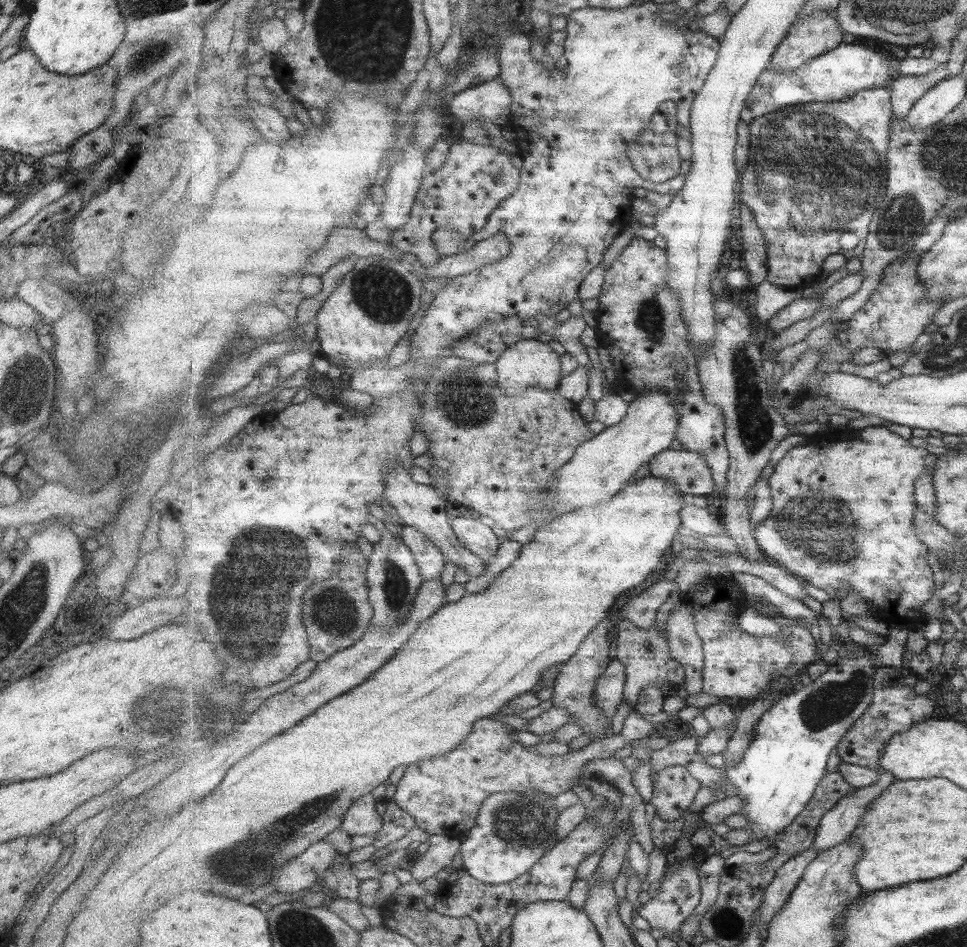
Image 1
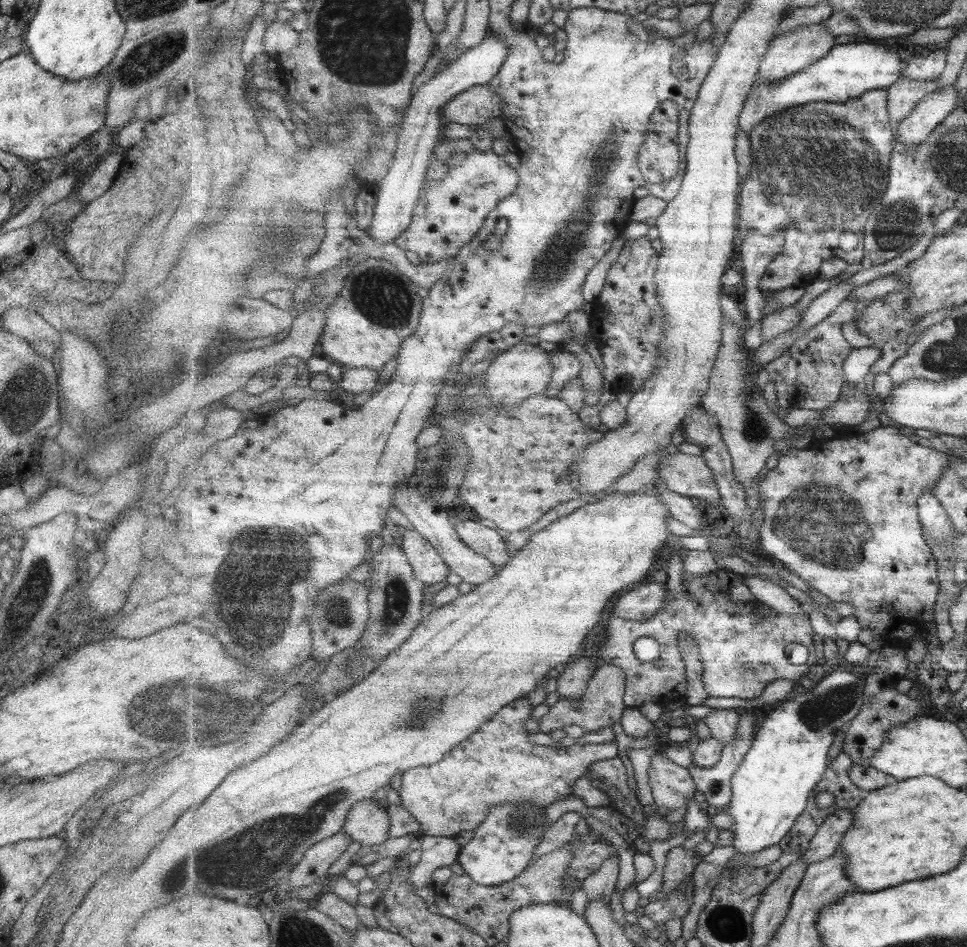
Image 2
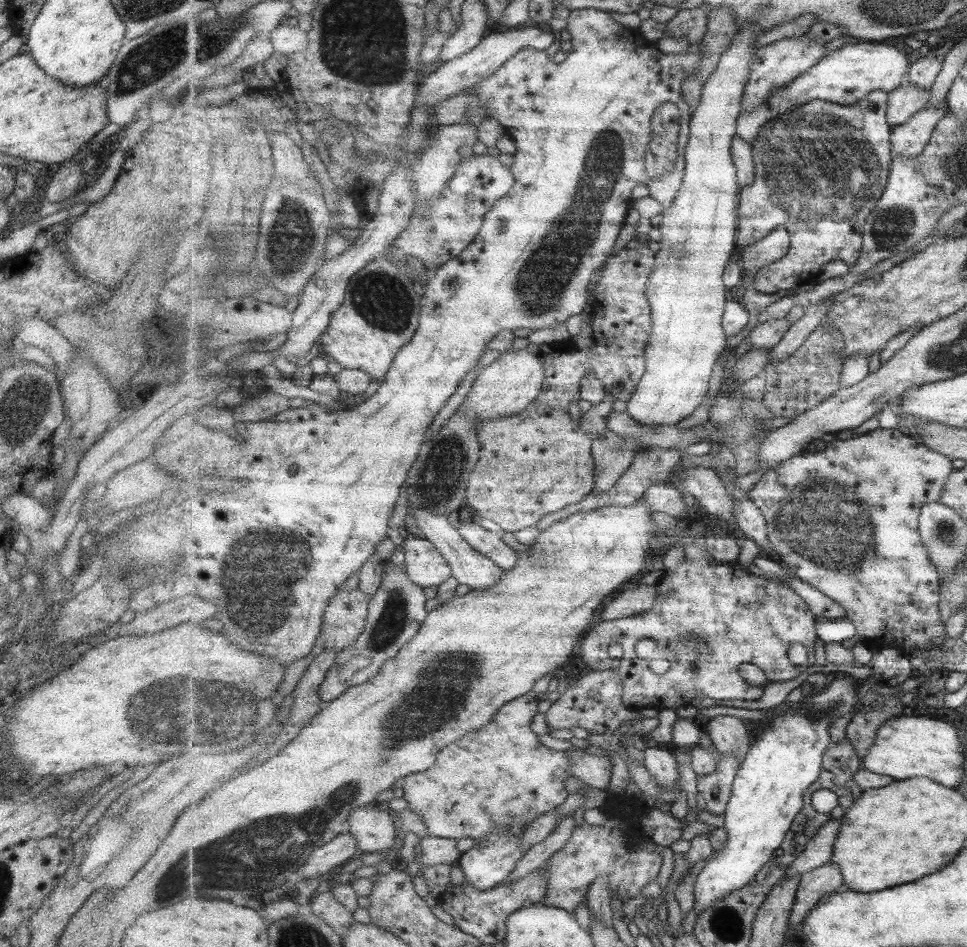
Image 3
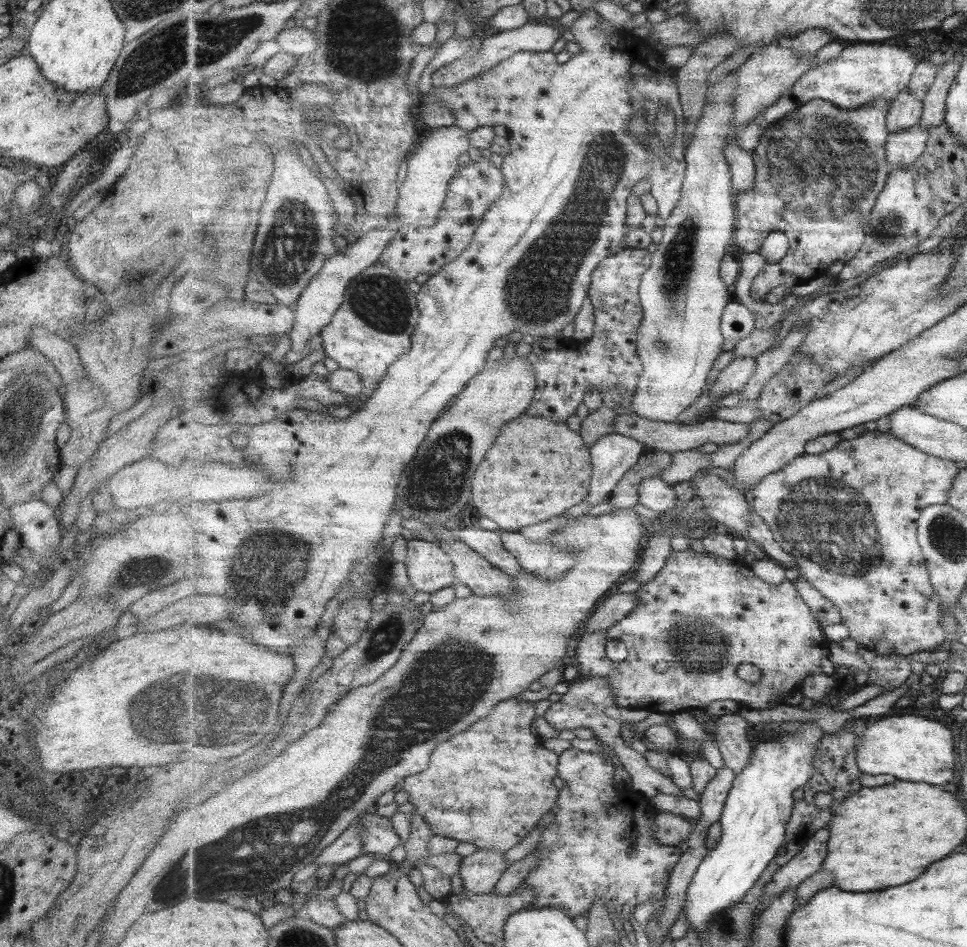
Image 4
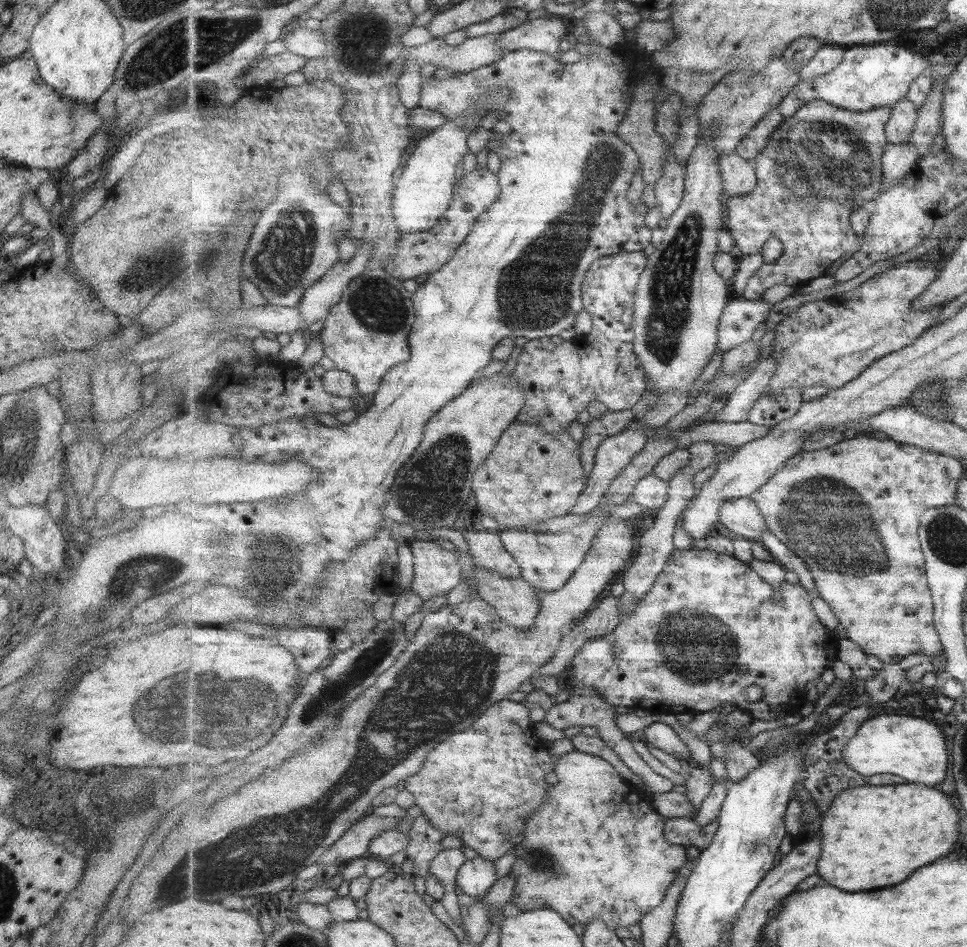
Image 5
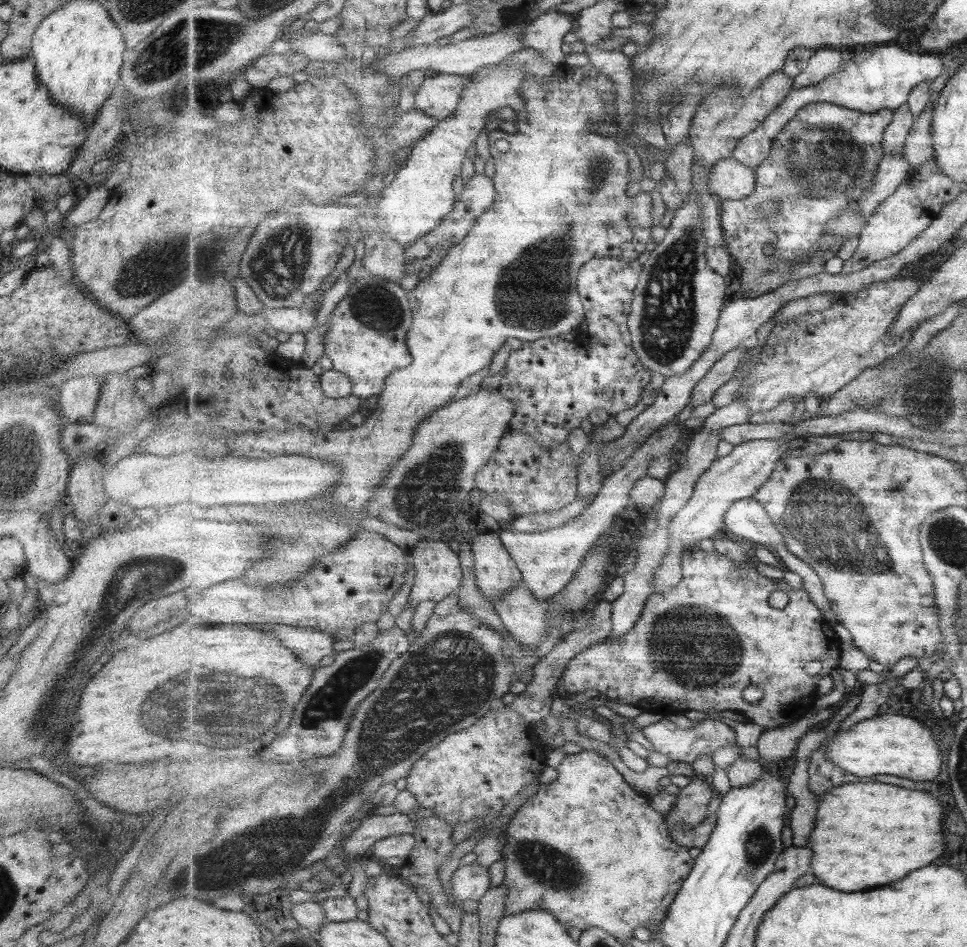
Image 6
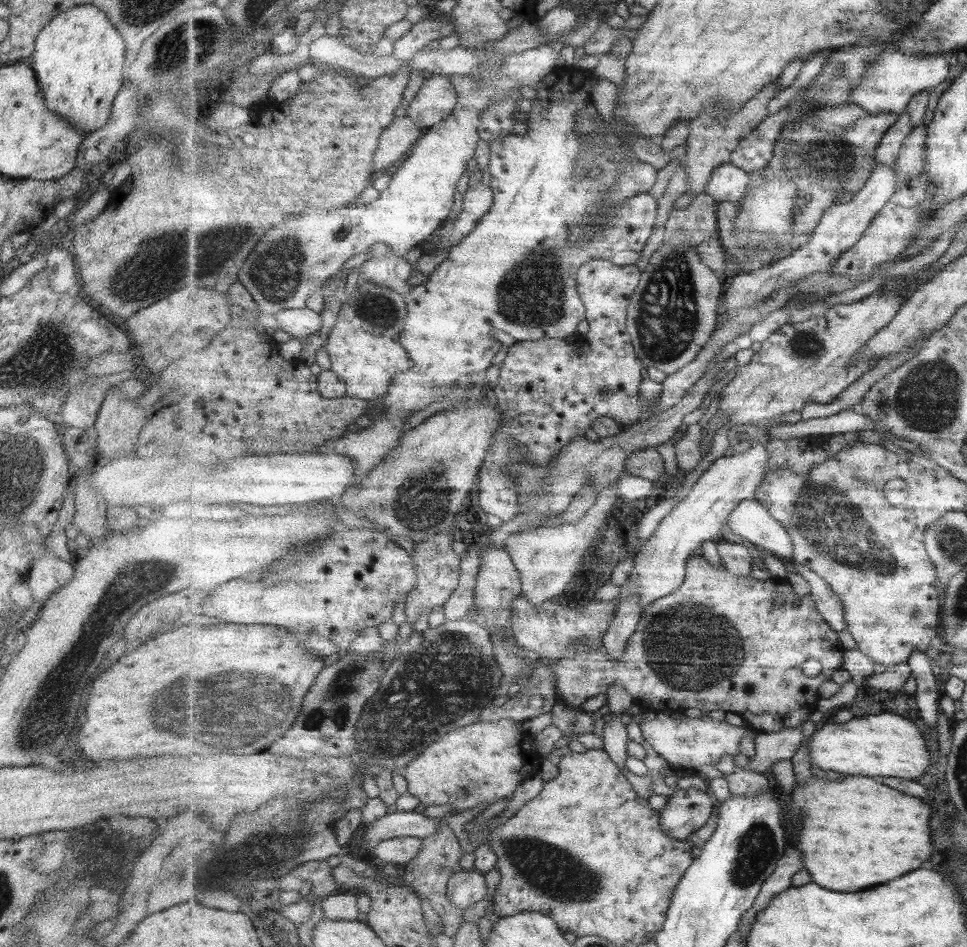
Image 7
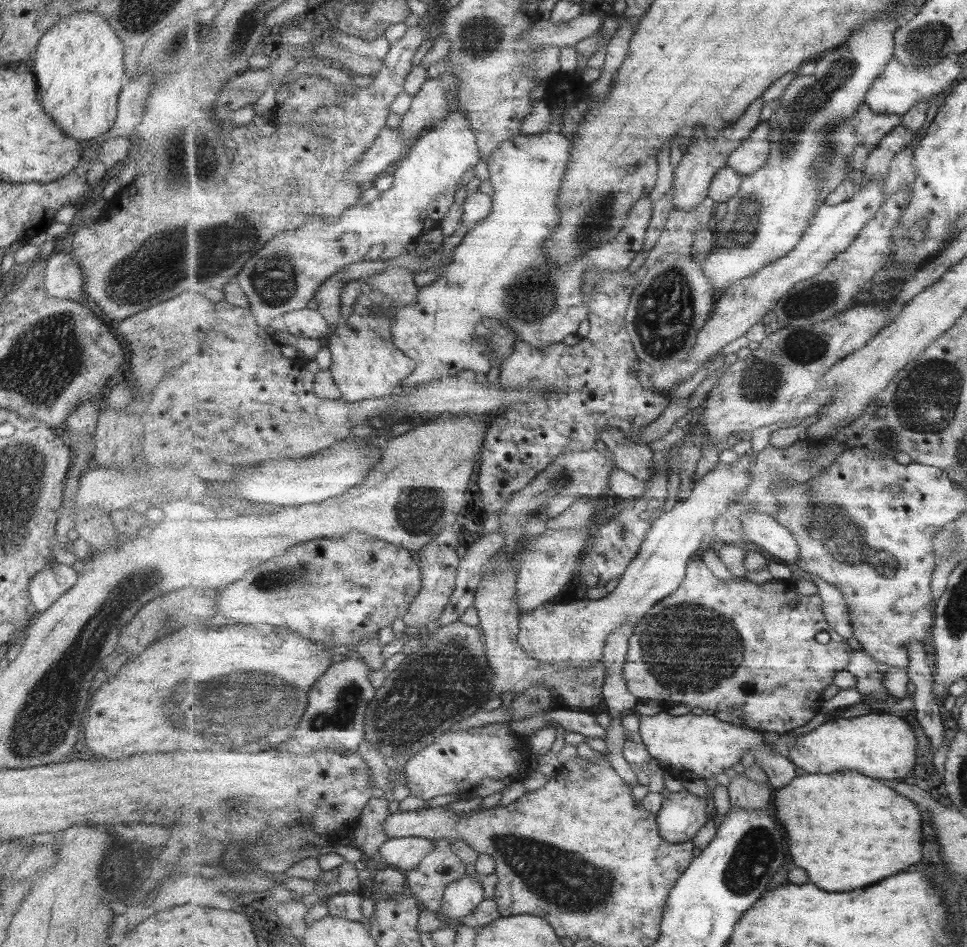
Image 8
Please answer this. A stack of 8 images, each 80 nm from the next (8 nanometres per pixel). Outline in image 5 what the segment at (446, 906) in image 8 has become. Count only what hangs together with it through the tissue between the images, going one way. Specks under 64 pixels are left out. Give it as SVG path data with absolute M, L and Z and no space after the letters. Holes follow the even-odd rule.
M478 854L460 868L456 884L465 894L479 898L485 897L499 879L495 862Z

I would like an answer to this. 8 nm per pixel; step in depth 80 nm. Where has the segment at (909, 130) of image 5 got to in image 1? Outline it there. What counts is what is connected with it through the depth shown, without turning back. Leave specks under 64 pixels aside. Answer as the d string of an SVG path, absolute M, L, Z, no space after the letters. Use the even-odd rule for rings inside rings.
M943 63L921 76L899 76L888 86L891 92L894 116L907 117L915 104L936 84L951 76L949 63Z

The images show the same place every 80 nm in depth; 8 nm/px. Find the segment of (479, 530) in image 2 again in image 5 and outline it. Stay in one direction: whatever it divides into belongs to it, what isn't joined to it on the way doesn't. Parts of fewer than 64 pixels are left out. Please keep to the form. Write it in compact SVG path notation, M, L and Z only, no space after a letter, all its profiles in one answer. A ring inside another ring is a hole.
M466 532L463 534L468 543L475 564L486 571L499 573L505 578L520 578L522 568L515 557L506 549L502 537L493 532Z

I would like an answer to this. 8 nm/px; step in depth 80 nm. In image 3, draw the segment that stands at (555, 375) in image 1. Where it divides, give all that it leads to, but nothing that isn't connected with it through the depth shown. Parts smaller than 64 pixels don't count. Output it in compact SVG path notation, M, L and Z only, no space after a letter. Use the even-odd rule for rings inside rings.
M526 349L509 350L485 366L477 375L459 412L422 445L415 467L407 475L408 512L415 516L423 508L439 516L457 512L466 504L467 486L481 460L481 443L476 437L474 424L479 421L519 414L542 394L546 380L546 366L539 354Z

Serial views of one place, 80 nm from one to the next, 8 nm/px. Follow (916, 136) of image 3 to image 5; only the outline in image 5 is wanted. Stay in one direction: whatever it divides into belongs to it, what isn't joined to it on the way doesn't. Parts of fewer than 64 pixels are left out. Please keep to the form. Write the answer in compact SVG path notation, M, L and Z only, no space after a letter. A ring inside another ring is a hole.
M907 139L901 144L889 143L883 155L886 182L884 182L882 190L880 190L880 194L897 181L905 178L919 159L920 154L911 139Z

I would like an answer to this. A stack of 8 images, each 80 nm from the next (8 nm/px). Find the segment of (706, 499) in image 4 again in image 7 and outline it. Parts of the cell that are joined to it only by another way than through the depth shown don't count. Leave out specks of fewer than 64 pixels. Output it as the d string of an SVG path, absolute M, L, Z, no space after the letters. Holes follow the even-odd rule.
M756 499L745 500L741 507L737 508L728 521L729 530L739 536L745 537L750 543L761 546L771 551L775 556L783 560L791 560L794 554L794 543L787 529L781 525L770 513L769 510L760 504Z

